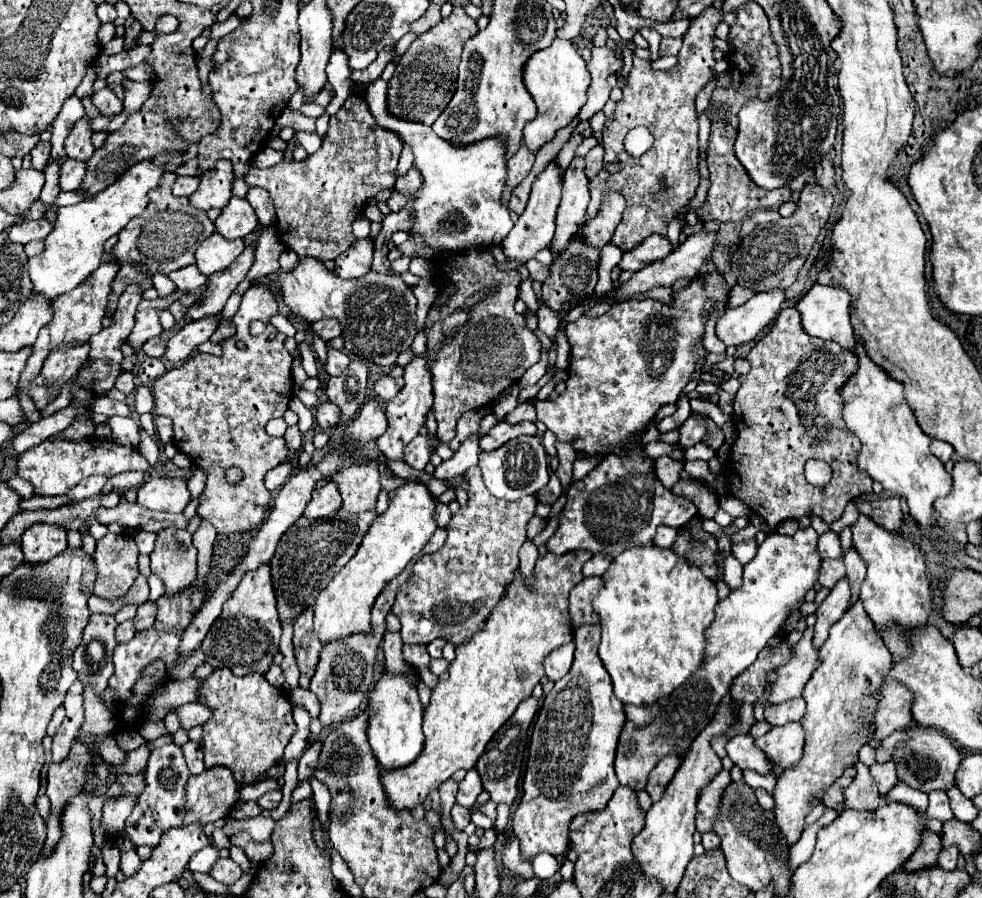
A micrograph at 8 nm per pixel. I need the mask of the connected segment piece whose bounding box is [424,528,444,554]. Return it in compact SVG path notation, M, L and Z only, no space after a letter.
M440 528L436 529L432 538L429 540L427 545L424 547L424 554L431 554L436 552L444 545L444 534Z

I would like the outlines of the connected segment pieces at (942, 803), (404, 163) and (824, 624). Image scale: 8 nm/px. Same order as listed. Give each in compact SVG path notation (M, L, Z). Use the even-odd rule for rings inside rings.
M930 792L928 798L930 798L928 810L926 810L928 818L936 818L940 822L948 822L948 820L954 818L954 814L950 810L950 804L948 804L946 792Z
M403 148L403 153L400 156L398 166L396 168L396 177L404 176L412 167L413 154L411 148Z
M840 578L836 582L836 586L830 590L830 594L824 598L824 602L820 604L820 608L816 610L816 624L814 624L814 636L816 636L816 648L820 648L824 644L824 640L828 638L828 628L838 622L844 612L850 608L850 584L848 578Z

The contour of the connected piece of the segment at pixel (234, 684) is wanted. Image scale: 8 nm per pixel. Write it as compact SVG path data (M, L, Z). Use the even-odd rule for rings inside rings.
M220 668L204 680L200 702L214 710L214 716L204 724L202 734L206 768L222 764L232 770L236 782L242 786L264 778L280 778L284 774L284 768L278 768L278 762L296 732L288 694L270 686L258 672L234 676L230 668Z

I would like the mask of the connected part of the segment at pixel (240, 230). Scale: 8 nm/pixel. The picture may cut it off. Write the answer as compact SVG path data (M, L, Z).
M232 196L222 208L222 214L214 220L214 226L226 240L236 240L258 228L258 216L246 198Z

